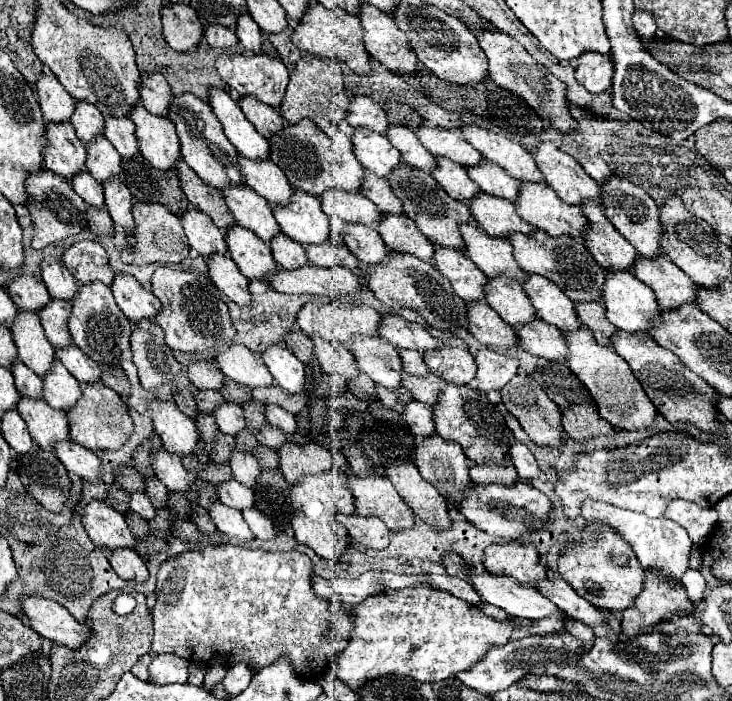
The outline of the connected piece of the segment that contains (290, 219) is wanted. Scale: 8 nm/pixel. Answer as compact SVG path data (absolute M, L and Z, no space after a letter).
M292 188L290 202L286 206L274 206L272 212L280 230L300 244L322 244L332 236L332 226L320 200L304 190Z

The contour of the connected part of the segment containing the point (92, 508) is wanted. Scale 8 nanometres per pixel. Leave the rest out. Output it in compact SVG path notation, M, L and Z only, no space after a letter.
M90 500L82 514L82 524L90 540L100 548L134 548L134 536L124 516L102 500Z

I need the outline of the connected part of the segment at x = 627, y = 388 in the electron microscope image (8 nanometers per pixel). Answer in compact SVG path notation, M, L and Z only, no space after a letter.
M580 324L576 330L562 332L568 344L568 354L566 354L566 364L568 368L580 378L580 382L590 390L598 412L602 418L606 418L612 426L624 428L624 430L638 430L638 428L648 428L656 416L656 408L642 390L640 382L634 378L630 366L622 362L622 358L614 352L612 346L600 346L588 326Z

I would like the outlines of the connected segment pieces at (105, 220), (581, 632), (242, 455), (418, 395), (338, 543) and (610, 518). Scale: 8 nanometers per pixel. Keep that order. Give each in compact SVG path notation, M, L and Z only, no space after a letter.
M88 206L86 216L88 216L88 226L94 234L98 234L98 236L112 234L112 218L110 218L110 214L106 214L106 208Z
M570 616L570 626L566 626L566 630L568 630L572 636L582 638L584 644L592 644L592 640L594 640L594 632L592 632L592 628L590 628L588 624L584 624L584 622L572 618L572 616Z
M234 450L228 464L230 464L230 468L232 468L234 480L238 480L238 482L242 482L242 484L246 484L246 486L250 486L250 488L254 486L256 476L258 476L258 472L260 472L260 466L258 466L258 462L256 462L256 458L254 458L252 454Z
M402 372L402 386L412 394L414 400L424 402L428 406L434 406L438 392L444 386L444 380L434 374L428 374L426 378L416 378L414 374Z
M322 472L322 474L302 474L302 478L298 478L294 486L288 486L288 492L290 492L288 498L294 508L292 530L296 534L296 540L300 544L310 546L318 556L328 558L332 562L340 560L348 544L346 528L336 520L336 516L354 514L354 498L344 484L346 484L344 476Z
M594 500L582 502L580 514L588 522L602 520L602 522L610 524L612 528L616 528L624 536L624 540L632 546L632 550L634 550L634 554L640 560L644 570L650 568L650 570L660 572L666 578L676 578L676 580L680 580L682 574L688 570L688 556L692 550L692 540L680 524L676 524L668 518L650 518L646 514L636 514L636 512L622 510L622 508L602 504L602 502L594 502Z

